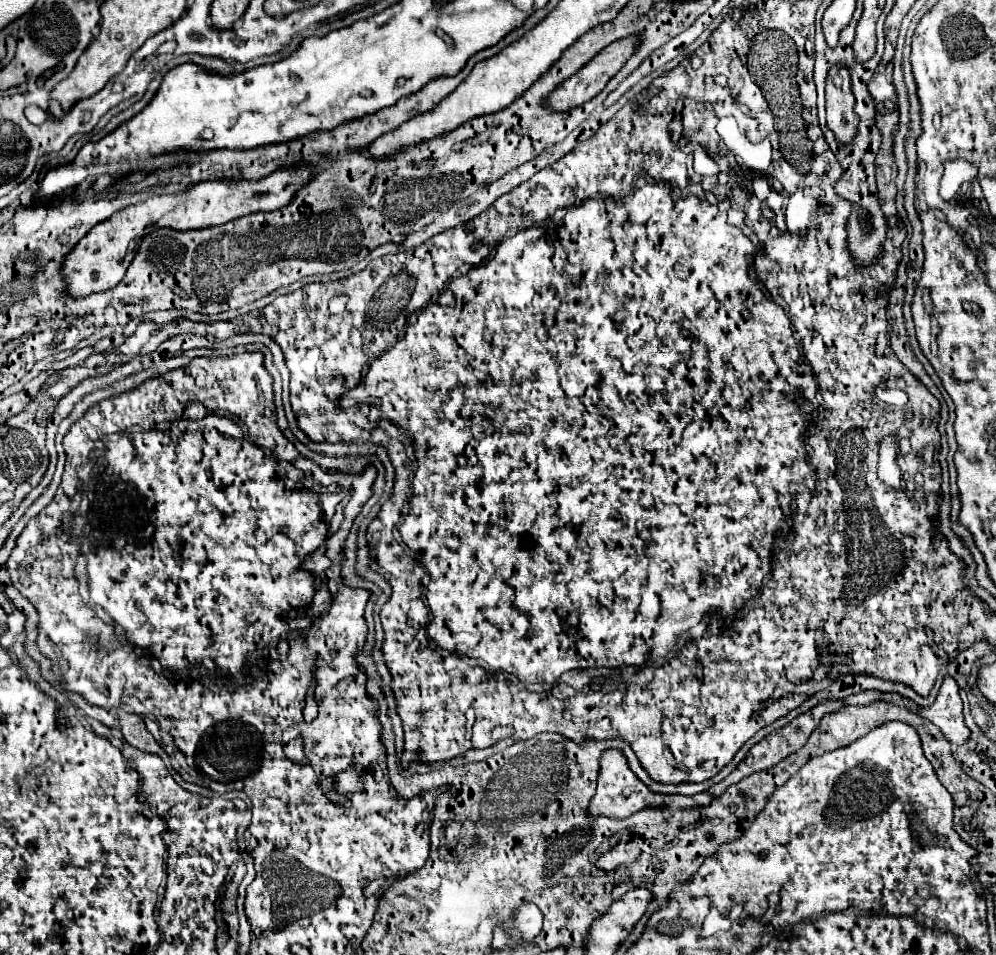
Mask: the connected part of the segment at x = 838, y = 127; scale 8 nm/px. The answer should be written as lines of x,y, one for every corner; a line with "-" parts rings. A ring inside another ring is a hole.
835,65
829,69
827,75
827,87
825,87
825,99
827,99
827,127
835,133
835,139
839,145
849,147
853,139
857,137
857,125
859,115
855,113
855,97
851,91
851,79
849,71
841,65

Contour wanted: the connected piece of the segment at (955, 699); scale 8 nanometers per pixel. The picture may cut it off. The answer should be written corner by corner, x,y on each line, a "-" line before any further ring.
945,677
939,695
931,707
915,705
913,711
935,723
951,743
963,745
971,733
963,721
963,703
959,697
959,685
953,677

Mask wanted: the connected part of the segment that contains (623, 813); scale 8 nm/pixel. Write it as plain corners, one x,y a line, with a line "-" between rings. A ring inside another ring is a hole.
621,749
603,751
599,761
601,761
599,783
597,783
597,793
589,803
589,813
623,819
639,809
645,809
647,805
665,805
669,807
669,811
675,811
675,805
671,805
671,801
665,801
665,795
653,793
643,781
639,781
639,777
627,767
627,757
621,753

